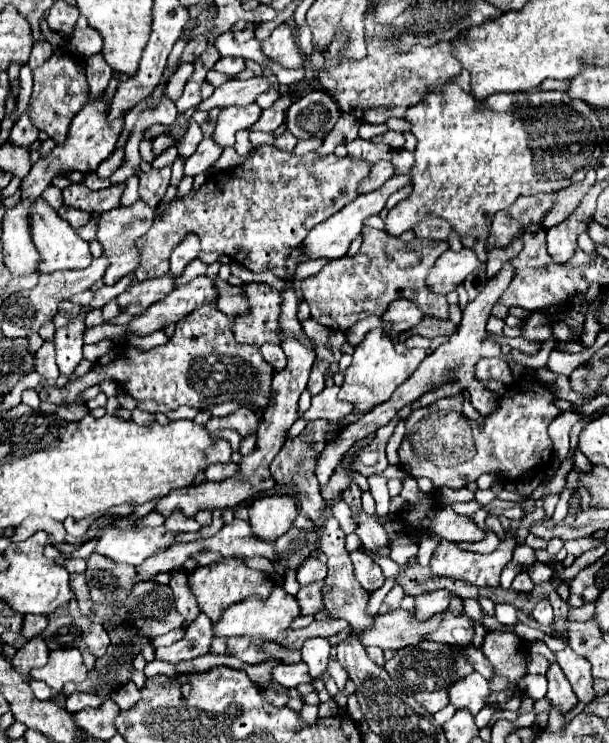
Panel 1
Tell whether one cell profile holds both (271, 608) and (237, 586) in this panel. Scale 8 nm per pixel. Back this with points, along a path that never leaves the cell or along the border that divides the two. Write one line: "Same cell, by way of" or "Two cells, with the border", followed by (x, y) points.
Two cells, with the border (212, 623), (220, 620), (222, 613), (229, 606), (237, 604), (237, 602), (242, 602), (251, 596), (267, 599), (273, 591), (275, 584)

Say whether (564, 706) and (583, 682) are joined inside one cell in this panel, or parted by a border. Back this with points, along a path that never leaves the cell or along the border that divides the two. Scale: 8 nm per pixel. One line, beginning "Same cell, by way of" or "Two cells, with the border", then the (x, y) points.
Two cells, with the border (556, 654), (557, 662), (559, 663), (561, 670), (565, 673), (566, 679), (569, 680), (570, 687), (572, 687), (573, 692), (577, 695), (578, 701)

